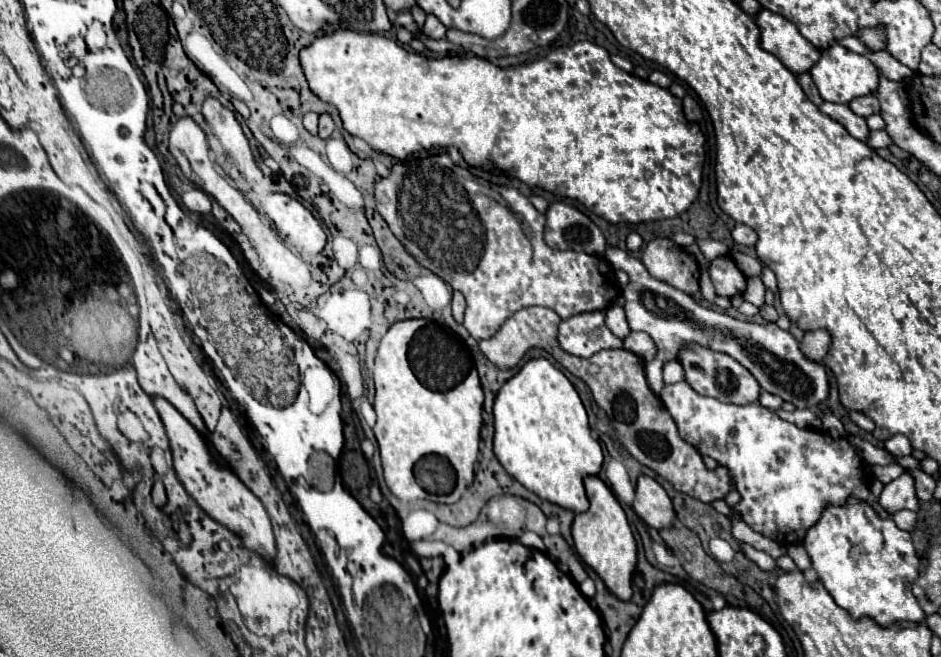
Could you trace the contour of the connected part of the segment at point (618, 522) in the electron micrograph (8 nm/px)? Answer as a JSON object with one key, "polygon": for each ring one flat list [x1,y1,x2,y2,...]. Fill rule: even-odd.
{"polygon":[[590,475,584,479,586,495,590,501,588,511,576,513,572,521,572,539,580,559,590,565,604,585,622,601,630,601,632,597,632,577,636,569,636,541,632,529,626,521,626,513,612,495,610,487,604,485,598,477]]}

